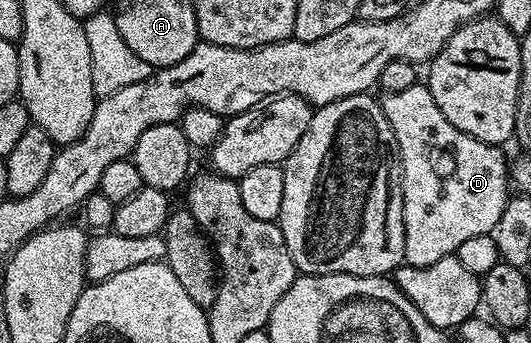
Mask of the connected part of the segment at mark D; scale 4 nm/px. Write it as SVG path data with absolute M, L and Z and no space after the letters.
M420 82L409 89L387 93L380 100L380 108L396 135L400 158L400 181L404 195L404 264L415 268L434 266L434 262L455 254L462 242L487 236L495 230L510 195L510 160L504 157L505 149L478 142L478 138L470 138L462 134L462 130L450 126L442 110L438 110L434 94L430 94L430 90Z

